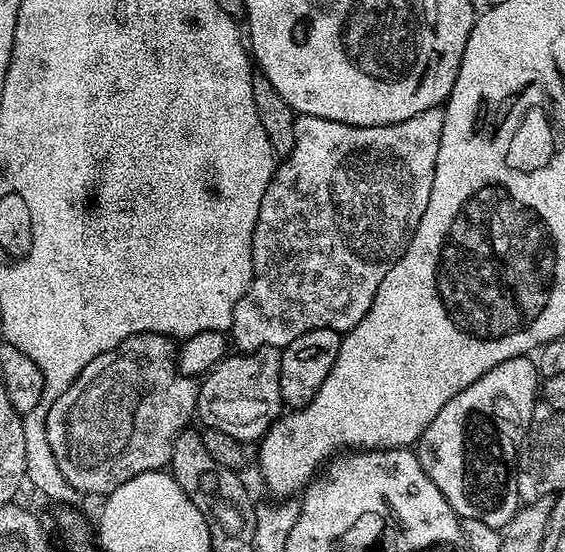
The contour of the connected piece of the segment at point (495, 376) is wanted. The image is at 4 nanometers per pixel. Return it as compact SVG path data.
M530 355L509 358L501 366L493 366L489 374L481 374L473 386L465 386L457 398L449 398L441 406L441 414L429 422L429 426L417 441L417 455L425 474L433 478L433 486L445 494L445 502L463 520L477 519L488 526L502 530L515 517L521 507L517 494L515 464L519 461L519 449L533 418L537 397L541 392L541 377Z

